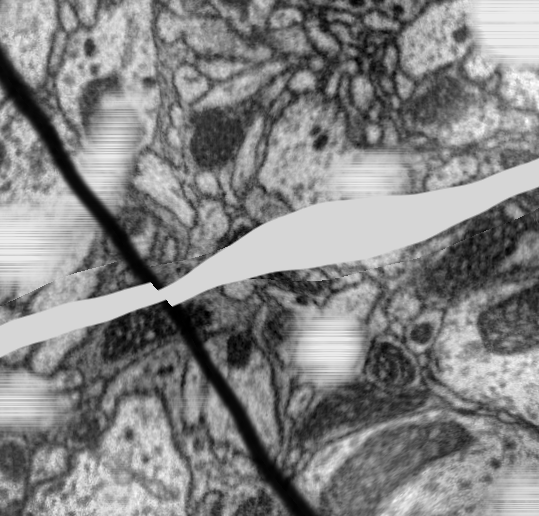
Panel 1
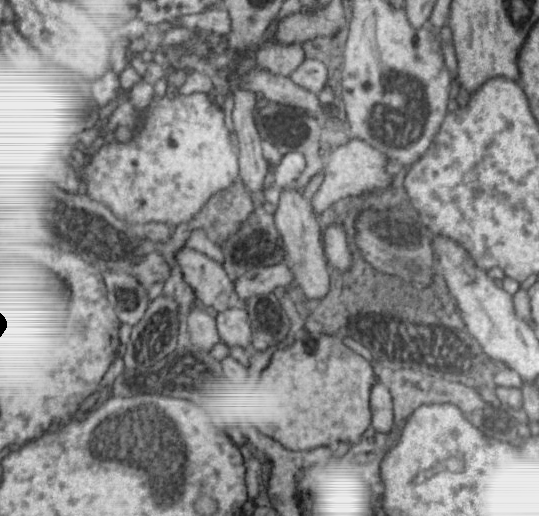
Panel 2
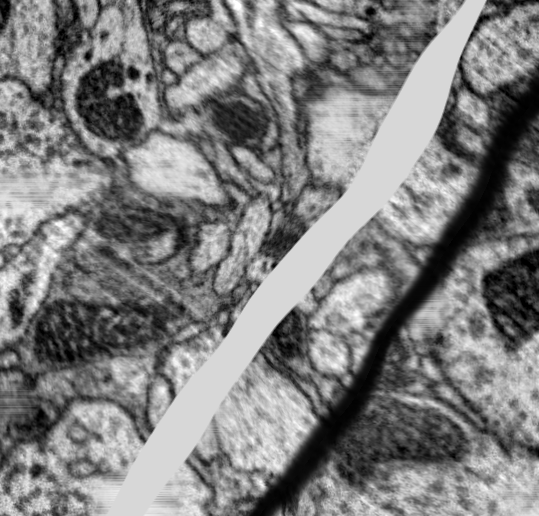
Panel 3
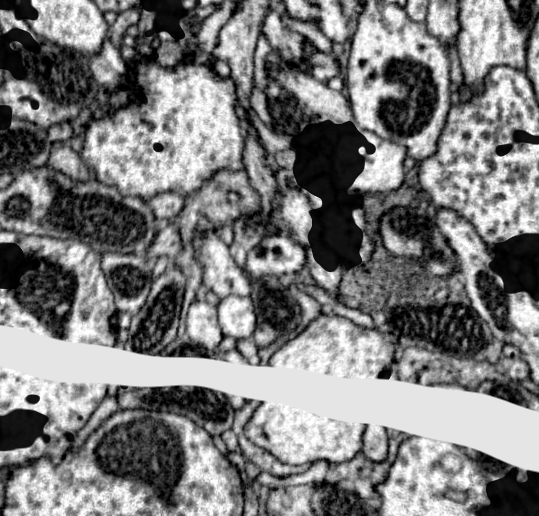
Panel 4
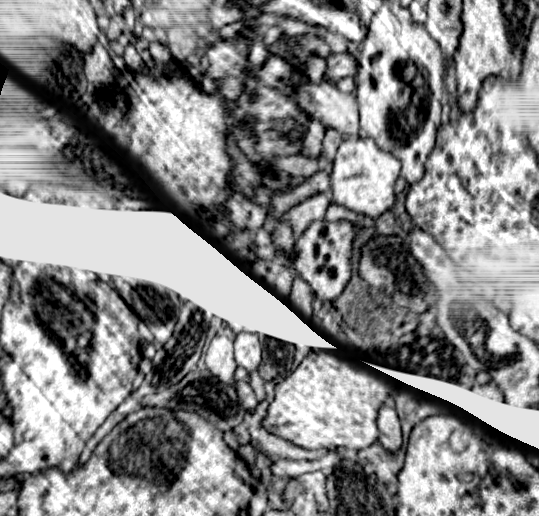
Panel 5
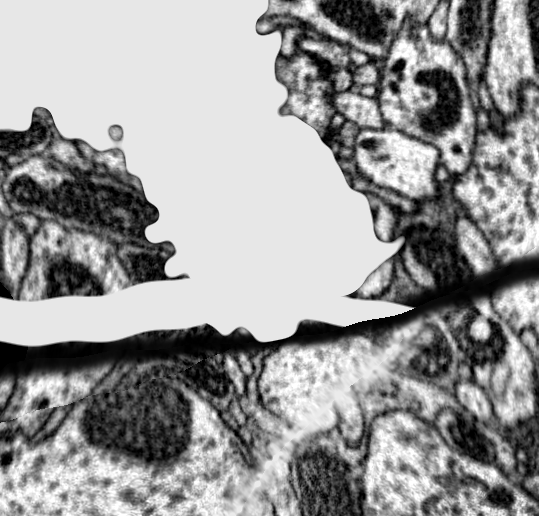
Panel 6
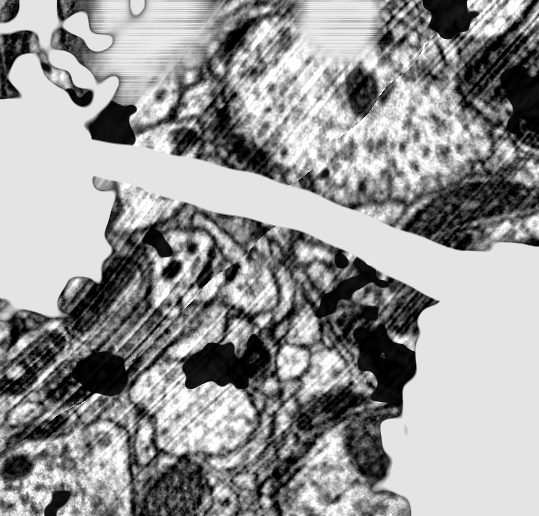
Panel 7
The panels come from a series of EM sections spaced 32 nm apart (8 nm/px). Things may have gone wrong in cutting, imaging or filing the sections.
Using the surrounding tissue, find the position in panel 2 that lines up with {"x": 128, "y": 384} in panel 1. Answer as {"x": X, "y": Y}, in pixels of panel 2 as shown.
{"x": 448, "y": 393}

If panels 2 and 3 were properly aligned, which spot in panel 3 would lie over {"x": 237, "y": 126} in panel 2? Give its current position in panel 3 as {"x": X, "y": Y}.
{"x": 297, "y": 119}

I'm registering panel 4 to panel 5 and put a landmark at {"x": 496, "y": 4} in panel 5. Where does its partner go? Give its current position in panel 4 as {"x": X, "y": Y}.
{"x": 502, "y": 0}

